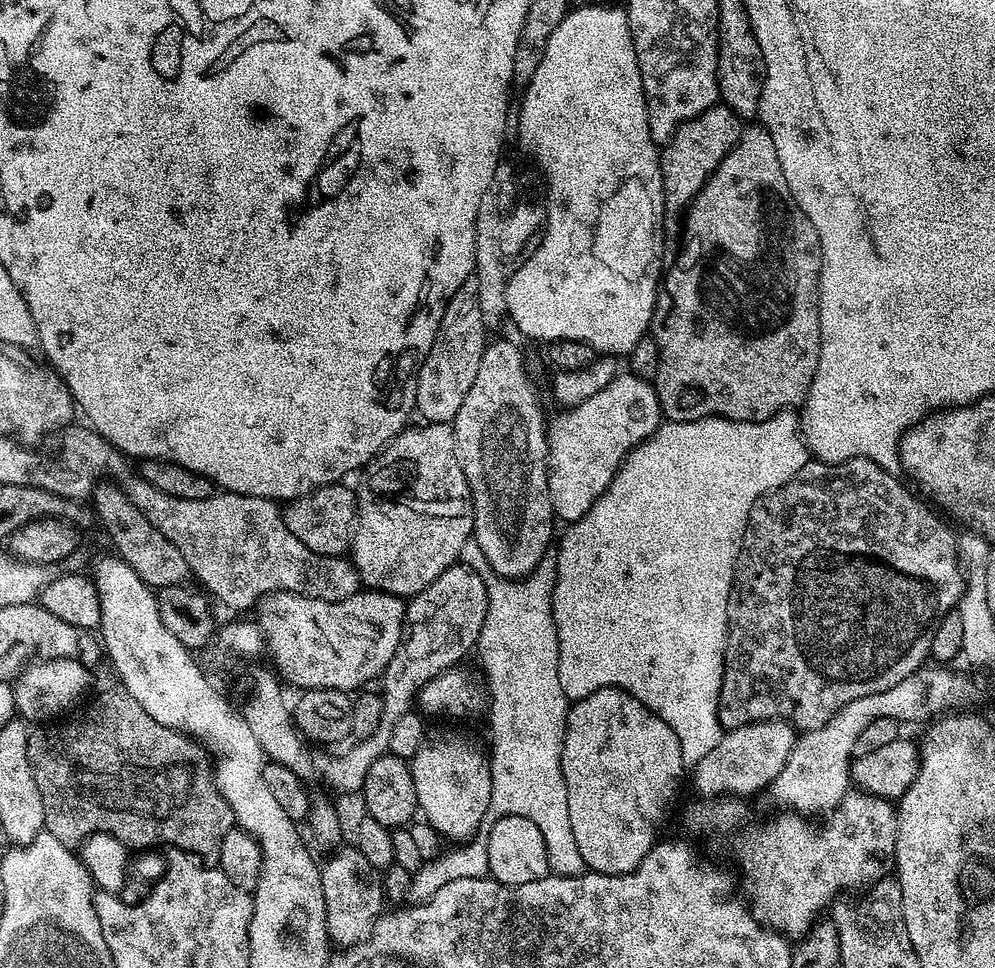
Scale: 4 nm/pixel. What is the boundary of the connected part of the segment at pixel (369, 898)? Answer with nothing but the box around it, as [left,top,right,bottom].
[320,846,386,949]

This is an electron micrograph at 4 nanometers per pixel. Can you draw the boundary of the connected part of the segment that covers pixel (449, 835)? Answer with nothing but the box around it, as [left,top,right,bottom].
[410,732,492,842]

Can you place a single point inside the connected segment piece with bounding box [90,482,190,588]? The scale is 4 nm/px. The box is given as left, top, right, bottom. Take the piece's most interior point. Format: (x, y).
(155, 559)

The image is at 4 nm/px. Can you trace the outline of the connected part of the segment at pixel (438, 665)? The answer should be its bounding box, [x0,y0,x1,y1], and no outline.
[324,562,487,794]

